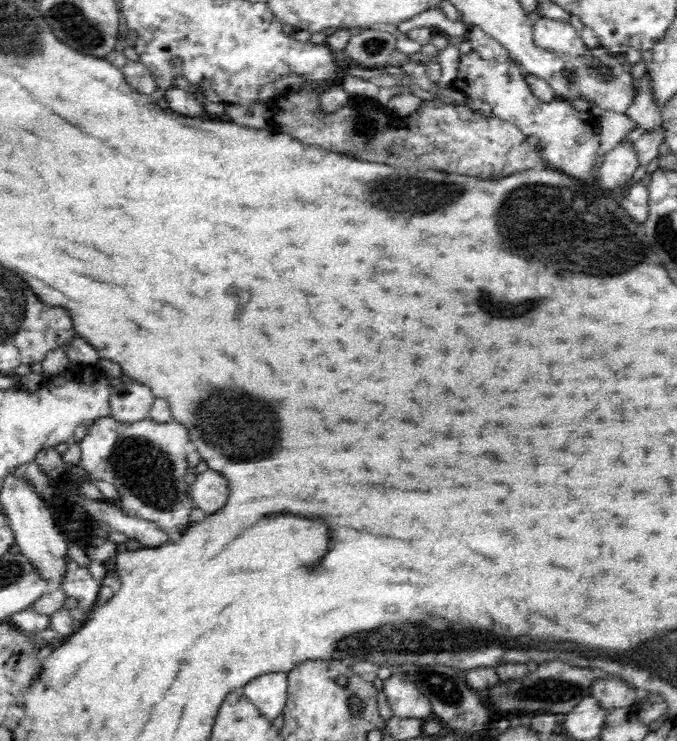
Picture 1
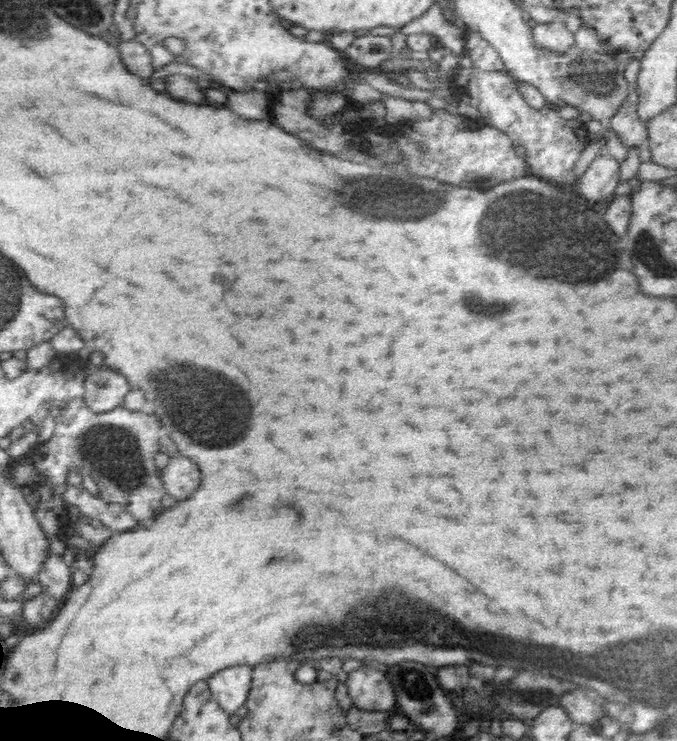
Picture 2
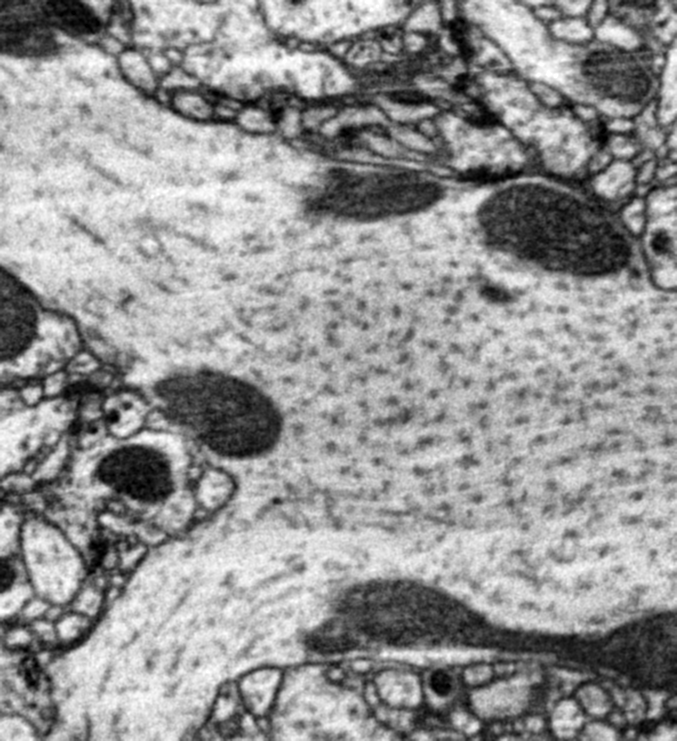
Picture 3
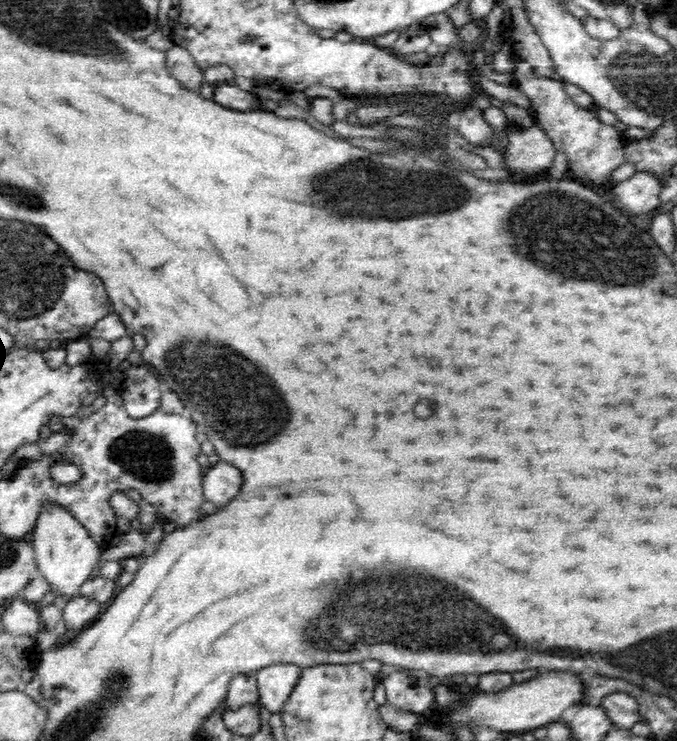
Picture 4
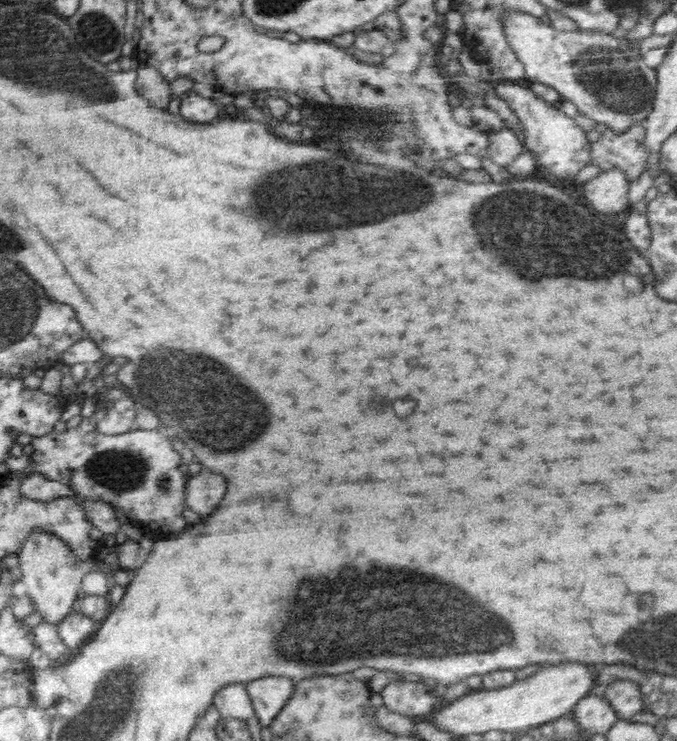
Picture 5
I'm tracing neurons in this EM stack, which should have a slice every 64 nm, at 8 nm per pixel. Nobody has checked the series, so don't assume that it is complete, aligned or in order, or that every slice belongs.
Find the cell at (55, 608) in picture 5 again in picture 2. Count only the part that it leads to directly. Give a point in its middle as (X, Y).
(24, 543)

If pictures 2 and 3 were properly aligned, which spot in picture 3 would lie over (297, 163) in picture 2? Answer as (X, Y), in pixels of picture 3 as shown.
(302, 173)

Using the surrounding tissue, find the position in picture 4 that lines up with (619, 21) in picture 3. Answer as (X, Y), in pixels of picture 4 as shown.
(644, 26)

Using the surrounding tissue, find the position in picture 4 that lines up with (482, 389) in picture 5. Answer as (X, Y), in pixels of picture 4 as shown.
(504, 395)

